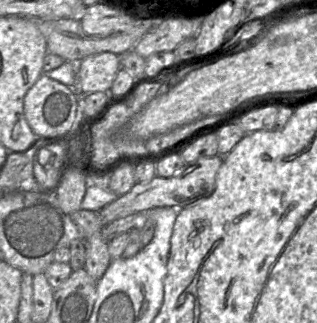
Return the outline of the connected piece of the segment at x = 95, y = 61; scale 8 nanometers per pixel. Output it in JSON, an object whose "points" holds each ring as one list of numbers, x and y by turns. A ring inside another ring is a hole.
{"points":[[111,52,90,55,77,63,77,92,79,96,94,92,108,92,117,72,120,58]]}

